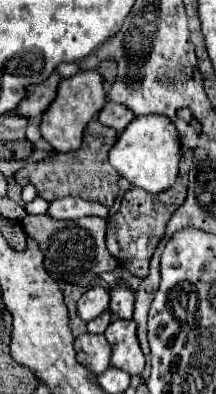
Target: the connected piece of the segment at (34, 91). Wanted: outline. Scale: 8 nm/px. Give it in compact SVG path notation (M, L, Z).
M52 73L50 79L34 87L26 87L26 99L22 99L22 103L18 105L18 115L28 117L28 119L34 119L34 117L40 119L40 115L46 111L46 107L54 99L60 79L62 77L58 73Z

